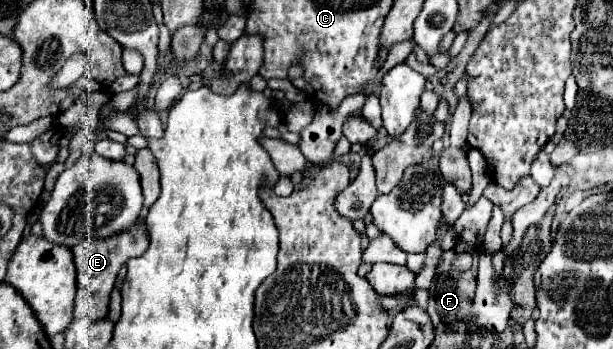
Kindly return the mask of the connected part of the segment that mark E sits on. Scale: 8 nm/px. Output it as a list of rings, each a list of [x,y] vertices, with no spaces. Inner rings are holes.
[[[135,224],[127,232],[115,234],[107,240],[85,240],[73,246],[73,256],[75,256],[75,266],[77,266],[77,296],[75,296],[75,310],[73,310],[73,320],[89,318],[89,320],[101,320],[105,318],[109,310],[109,294],[113,290],[115,278],[121,270],[121,266],[139,254],[143,254],[149,246],[149,236],[145,224]]]

